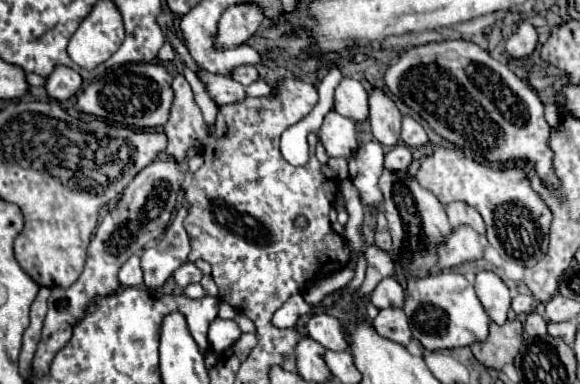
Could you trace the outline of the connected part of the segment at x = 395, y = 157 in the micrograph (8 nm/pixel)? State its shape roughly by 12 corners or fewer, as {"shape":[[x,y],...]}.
{"shape":[[397,145],[385,155],[391,171],[407,169],[413,163],[411,149]]}

